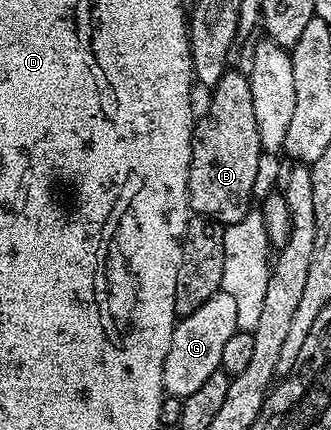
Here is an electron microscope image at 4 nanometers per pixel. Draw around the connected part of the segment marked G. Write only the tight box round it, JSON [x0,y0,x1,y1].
[163,292,238,397]

